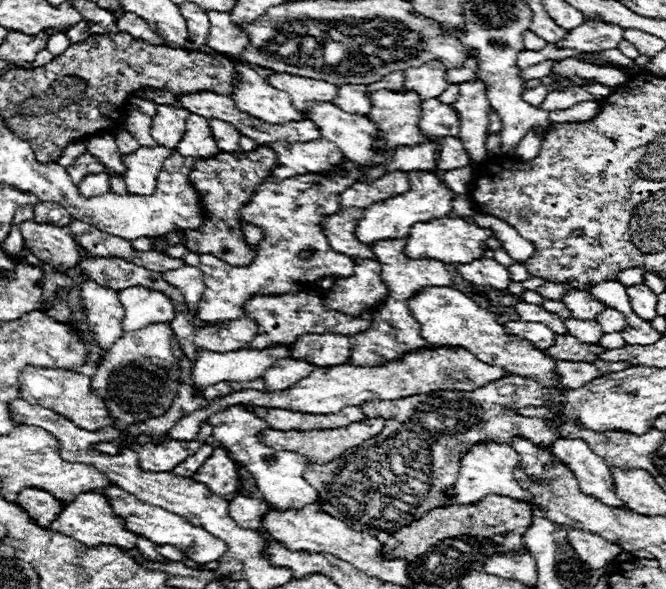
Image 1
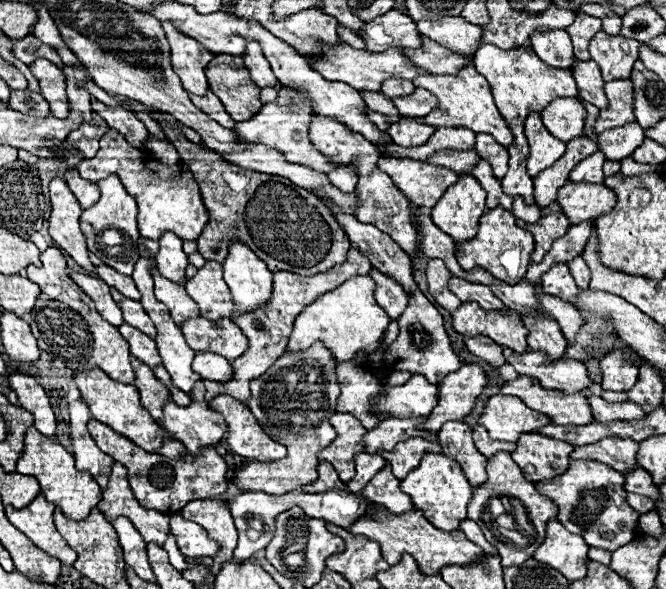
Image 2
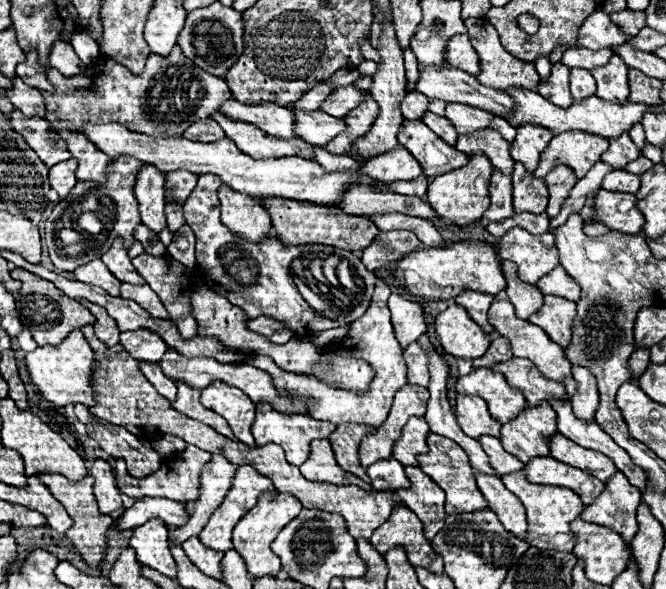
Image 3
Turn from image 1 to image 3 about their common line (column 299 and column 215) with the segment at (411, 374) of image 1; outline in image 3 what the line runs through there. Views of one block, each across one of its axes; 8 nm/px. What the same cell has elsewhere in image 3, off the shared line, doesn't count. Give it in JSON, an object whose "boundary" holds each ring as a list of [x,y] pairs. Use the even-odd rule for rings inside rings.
{"boundary":[[[212,382],[202,390],[200,402],[204,408],[224,416],[236,436],[236,440],[244,442],[250,448],[256,448],[250,426],[254,422],[254,402],[246,398],[246,394],[234,386],[224,382]]]}

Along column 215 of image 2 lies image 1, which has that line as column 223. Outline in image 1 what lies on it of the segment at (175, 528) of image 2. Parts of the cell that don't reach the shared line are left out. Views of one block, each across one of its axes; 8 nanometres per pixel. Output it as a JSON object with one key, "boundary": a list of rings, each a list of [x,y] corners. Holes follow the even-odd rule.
{"boundary":[[[116,484],[106,486],[106,494],[114,506],[114,512],[118,516],[124,516],[128,520],[128,530],[132,530],[134,534],[142,534],[146,538],[150,538],[154,544],[174,544],[180,550],[184,550],[190,560],[198,562],[198,564],[206,564],[212,560],[218,560],[222,554],[226,554],[228,546],[226,542],[222,542],[220,538],[214,538],[210,532],[202,530],[200,526],[194,526],[190,522],[184,522],[182,516],[178,514],[170,514],[168,510],[162,510],[160,506],[150,506],[140,502],[138,498],[134,498],[132,494],[126,494],[122,488],[118,488]]]}

